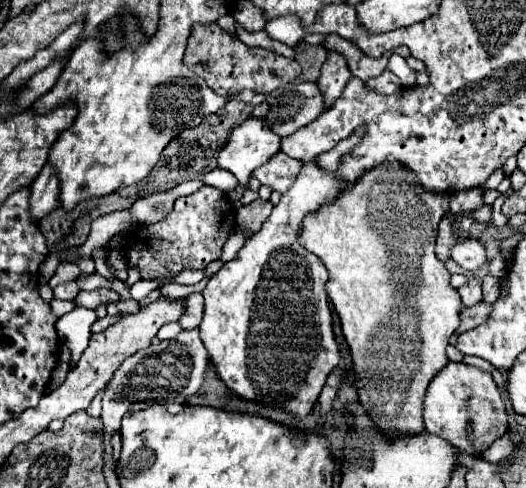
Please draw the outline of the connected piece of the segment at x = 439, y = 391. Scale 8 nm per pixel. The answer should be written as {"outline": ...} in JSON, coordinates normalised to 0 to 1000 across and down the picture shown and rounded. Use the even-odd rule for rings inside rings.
{"outline":[[[852,742],[848,754],[840,754],[840,762],[833,762],[817,791],[810,795],[810,811],[806,811],[806,873],[814,885],[825,885],[833,893],[840,893],[844,902],[852,902],[859,914],[867,914],[875,926],[897,930],[897,934],[913,934],[939,902],[954,898],[966,881],[966,852],[958,840],[958,824],[951,811],[951,799],[943,791],[943,783],[935,779],[932,762],[920,762],[913,754],[901,750],[886,750],[878,742]]]}

